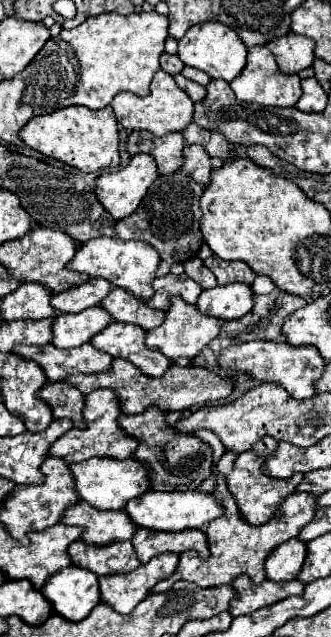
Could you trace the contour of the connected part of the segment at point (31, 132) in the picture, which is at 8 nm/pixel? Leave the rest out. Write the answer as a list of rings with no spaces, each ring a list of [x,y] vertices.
[[[68,106],[50,114],[36,116],[20,130],[20,138],[32,150],[70,164],[82,172],[98,172],[104,168],[114,170],[120,164],[118,128],[112,106],[104,106],[100,110],[90,110],[86,106]]]

